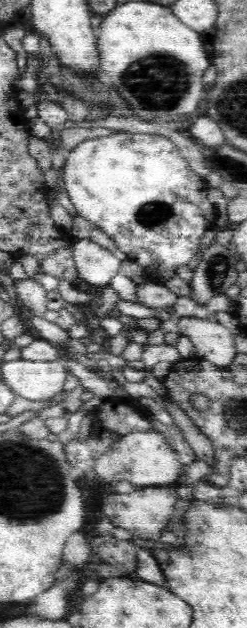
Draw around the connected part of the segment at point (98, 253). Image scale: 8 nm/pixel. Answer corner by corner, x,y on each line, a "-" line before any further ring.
91,237
74,242
72,253
79,277
97,286
98,289
111,282
122,263
111,249

